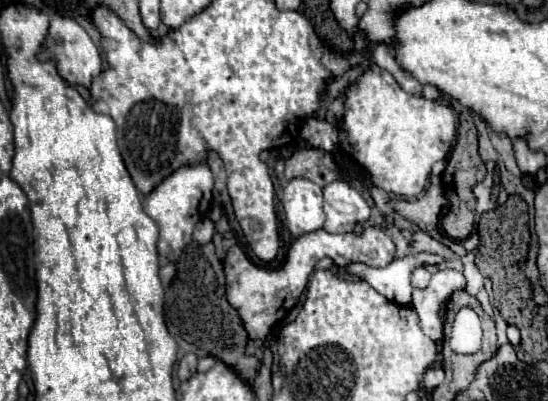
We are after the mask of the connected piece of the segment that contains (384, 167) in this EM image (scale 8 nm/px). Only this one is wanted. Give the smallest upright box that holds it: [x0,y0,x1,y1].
[341,64,457,198]

